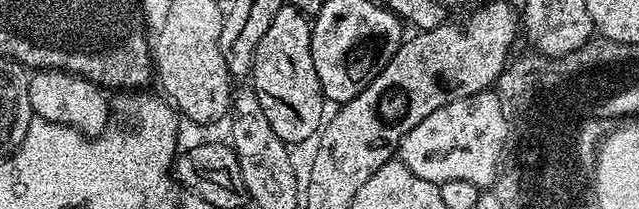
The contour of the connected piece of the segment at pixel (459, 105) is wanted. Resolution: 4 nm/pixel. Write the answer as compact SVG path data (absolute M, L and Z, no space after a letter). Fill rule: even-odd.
M494 90L477 92L476 94L472 94L468 98L460 98L456 102L448 102L448 106L440 106L440 110L432 110L432 114L428 114L428 118L424 118L424 122L420 122L420 126L415 126L413 130L408 130L408 134L403 138L403 140L400 142L400 146L398 147L398 151L396 153L397 159L401 160L403 164L406 164L408 166L408 170L412 170L412 174L416 174L416 178L424 178L425 180L427 180L428 182L432 182L433 184L441 186L444 182L452 182L453 180L463 180L464 182L472 182L480 190L485 190L489 188L495 180L499 179L500 172L498 172L498 167L500 167L502 164L502 151L504 151L506 148L506 139L508 139L510 136L510 130L512 134L512 124L510 120L509 122L506 121L506 116L508 117L507 105L504 103L502 97L499 96L498 92Z

